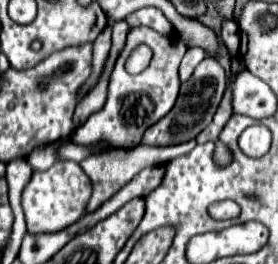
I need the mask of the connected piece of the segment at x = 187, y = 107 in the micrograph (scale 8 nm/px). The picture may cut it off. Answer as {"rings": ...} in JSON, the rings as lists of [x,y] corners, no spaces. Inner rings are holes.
{"rings":[[[204,58],[198,68],[194,70],[192,78],[182,82],[180,88],[180,96],[176,106],[172,108],[170,114],[166,114],[160,122],[156,122],[156,126],[150,126],[142,138],[142,144],[156,144],[156,146],[172,146],[172,144],[180,144],[180,142],[188,142],[192,138],[196,138],[214,118],[222,96],[226,92],[226,72],[220,66],[220,62],[216,58]]]}

